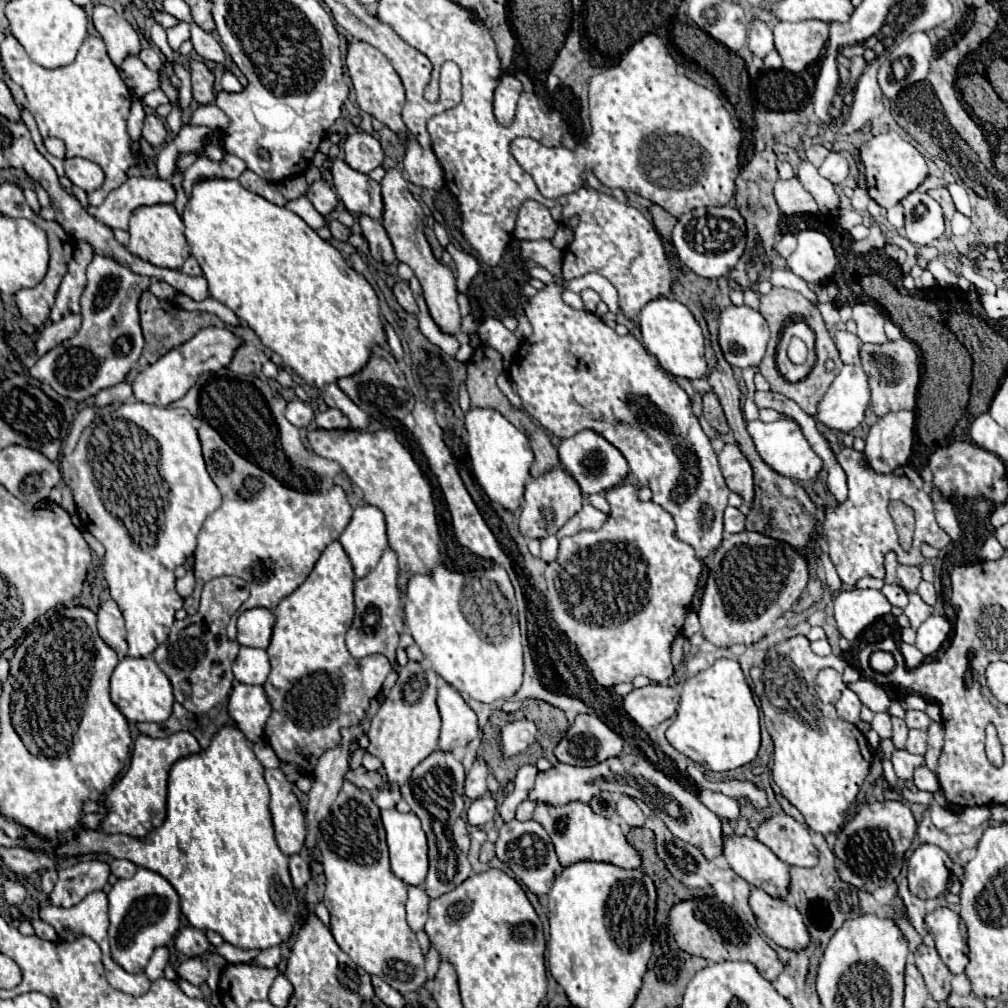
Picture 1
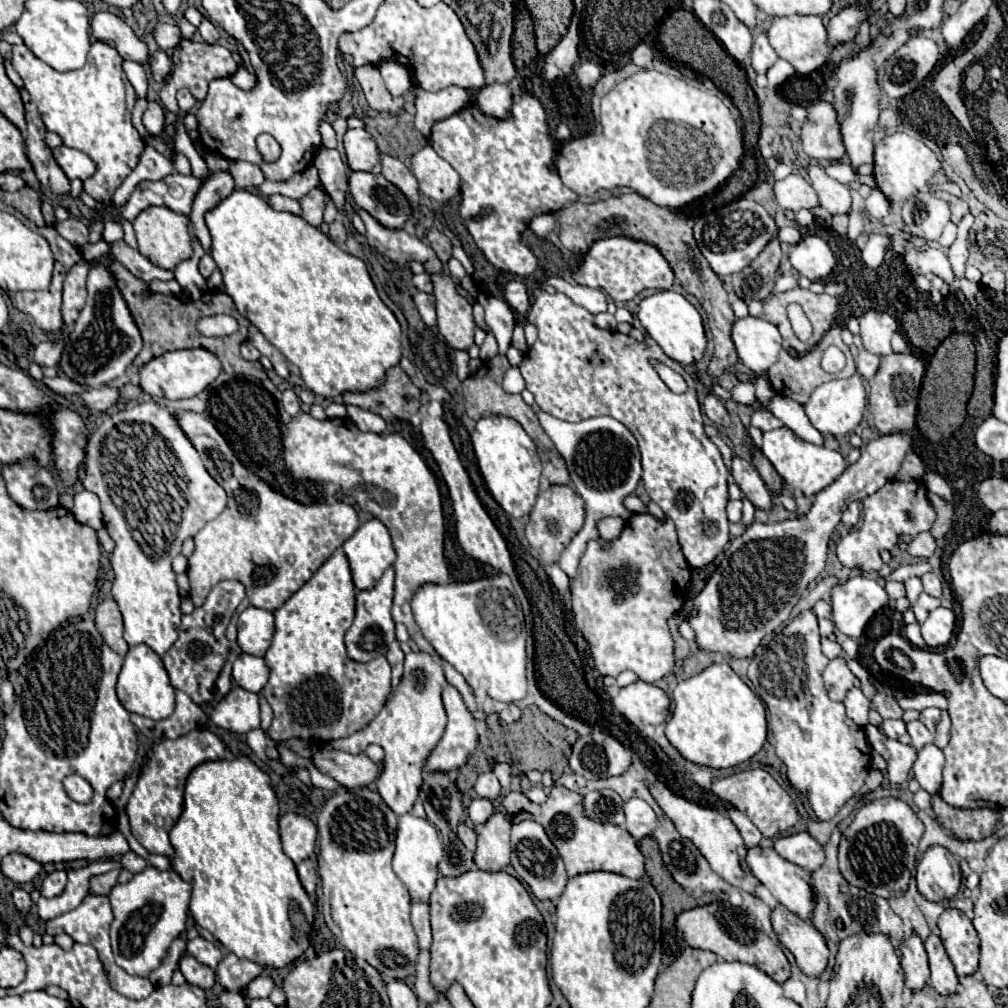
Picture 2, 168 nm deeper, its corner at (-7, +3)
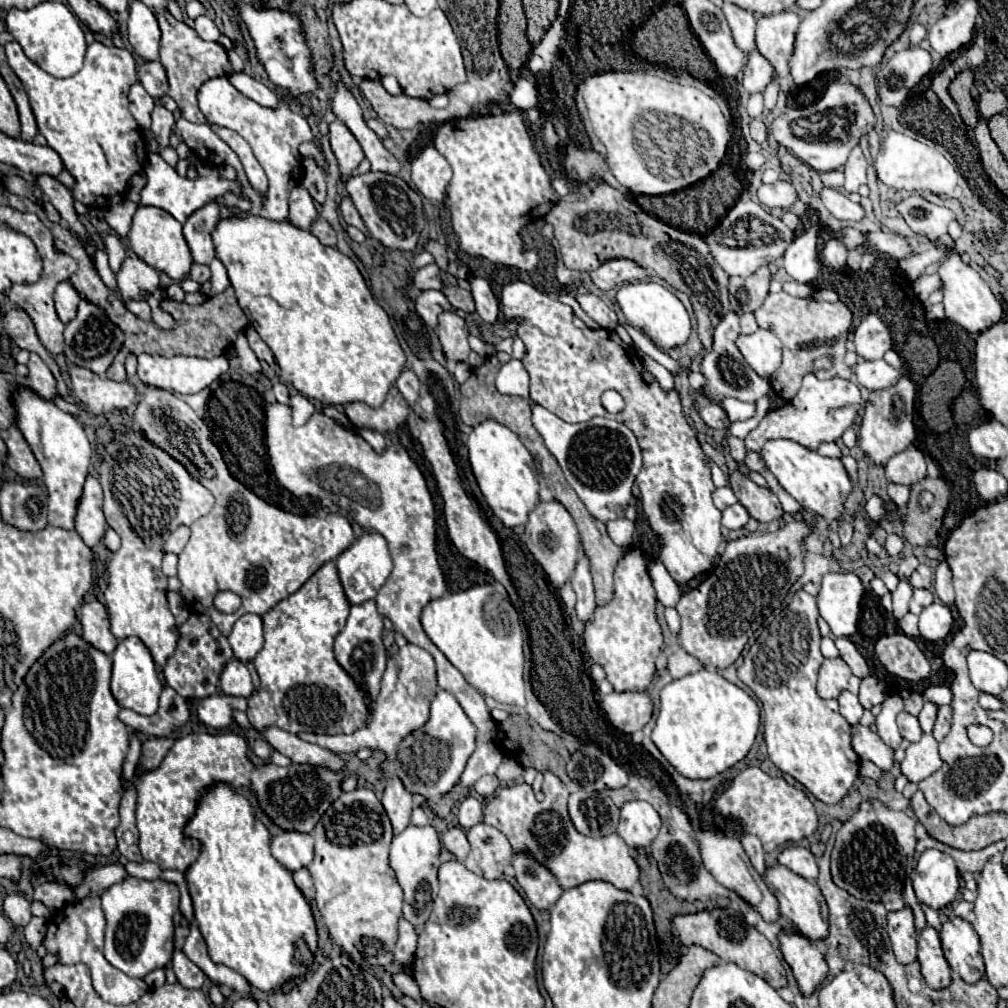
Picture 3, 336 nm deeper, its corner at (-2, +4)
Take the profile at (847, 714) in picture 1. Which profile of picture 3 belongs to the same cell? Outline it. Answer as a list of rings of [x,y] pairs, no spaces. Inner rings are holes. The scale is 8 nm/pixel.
[[[842,691],[840,697],[838,697],[838,703],[840,703],[840,715],[850,723],[850,725],[856,725],[864,713],[860,701],[856,695],[852,695],[850,691]]]

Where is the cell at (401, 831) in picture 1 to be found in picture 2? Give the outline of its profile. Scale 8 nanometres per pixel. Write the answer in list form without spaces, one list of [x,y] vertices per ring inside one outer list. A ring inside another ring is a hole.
[[[405,814],[399,818],[397,826],[397,848],[393,858],[393,870],[399,876],[399,880],[409,888],[413,900],[429,900],[429,894],[435,888],[437,880],[437,864],[443,856],[441,840],[437,836],[437,830],[433,824],[429,824],[427,818],[417,818],[413,814]]]

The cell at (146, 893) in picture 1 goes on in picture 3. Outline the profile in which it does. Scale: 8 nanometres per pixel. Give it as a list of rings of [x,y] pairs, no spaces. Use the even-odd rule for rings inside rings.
[[[128,877],[122,883],[108,887],[102,893],[102,911],[106,915],[106,945],[104,957],[128,977],[144,977],[154,969],[162,969],[172,961],[174,951],[174,923],[172,917],[176,913],[180,901],[178,887],[164,881],[142,881],[136,877]]]

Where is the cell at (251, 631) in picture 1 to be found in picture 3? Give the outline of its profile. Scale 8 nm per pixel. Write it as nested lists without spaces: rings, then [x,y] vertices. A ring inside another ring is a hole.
[[[246,613],[236,623],[232,633],[228,635],[228,643],[232,647],[232,655],[238,661],[252,661],[256,653],[264,645],[262,637],[262,619],[258,615]]]

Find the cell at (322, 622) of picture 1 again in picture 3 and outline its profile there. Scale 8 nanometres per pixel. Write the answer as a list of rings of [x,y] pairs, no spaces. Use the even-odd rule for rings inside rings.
[[[334,563],[322,565],[296,593],[280,601],[274,609],[270,609],[264,621],[264,647],[254,657],[254,667],[260,677],[260,689],[248,699],[248,719],[256,731],[264,727],[280,727],[290,733],[354,733],[368,723],[368,699],[364,693],[352,683],[350,675],[336,663],[334,659],[334,639],[344,629],[346,617],[350,611],[350,603],[344,595],[338,571]]]

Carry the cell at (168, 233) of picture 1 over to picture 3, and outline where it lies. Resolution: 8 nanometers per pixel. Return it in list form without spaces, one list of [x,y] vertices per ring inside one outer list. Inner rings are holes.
[[[140,207],[136,211],[136,215],[134,215],[128,243],[130,243],[130,249],[142,261],[146,261],[150,267],[166,273],[170,279],[182,281],[184,277],[188,277],[190,265],[192,265],[192,255],[190,255],[188,243],[186,243],[186,239],[182,235],[182,225],[170,213],[166,213],[164,209]]]

